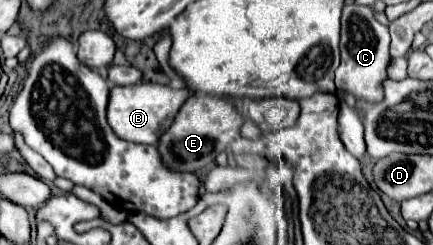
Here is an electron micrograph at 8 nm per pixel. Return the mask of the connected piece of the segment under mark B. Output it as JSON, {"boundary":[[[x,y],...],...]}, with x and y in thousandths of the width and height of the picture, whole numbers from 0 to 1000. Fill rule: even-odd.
{"boundary":[[[314,339],[291,355],[259,355],[254,363],[254,420],[249,420],[249,502],[277,567],[305,584],[337,584],[360,592],[370,551],[388,535],[397,486],[406,486],[416,437],[439,396],[434,363],[402,363],[393,347],[365,339]]]}

